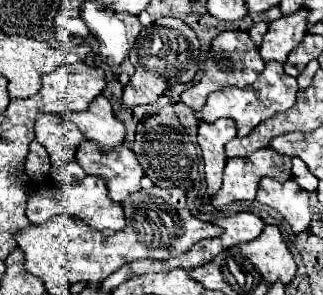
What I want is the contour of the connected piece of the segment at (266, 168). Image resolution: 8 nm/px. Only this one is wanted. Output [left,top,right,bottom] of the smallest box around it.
[211,148,291,208]

